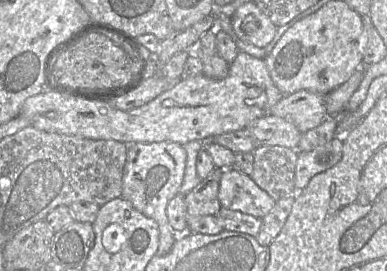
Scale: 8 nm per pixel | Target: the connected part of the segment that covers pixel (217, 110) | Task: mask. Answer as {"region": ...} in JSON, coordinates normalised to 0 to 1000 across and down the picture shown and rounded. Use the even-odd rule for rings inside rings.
{"region":[[[618,188],[607,221],[592,236],[592,269],[581,288],[556,295],[525,273],[499,284],[470,280],[465,299],[442,328],[424,336],[380,384],[331,410],[300,402],[279,373],[168,354],[116,325],[101,347],[65,369],[47,428],[72,439],[83,469],[124,491],[238,517],[300,517],[323,531],[426,520],[475,535],[494,520],[535,524],[561,498],[633,476],[656,443],[693,424],[695,402],[729,358],[729,343],[716,328],[695,277],[685,225]],[[132,410],[147,417],[140,439],[119,428]]]}

